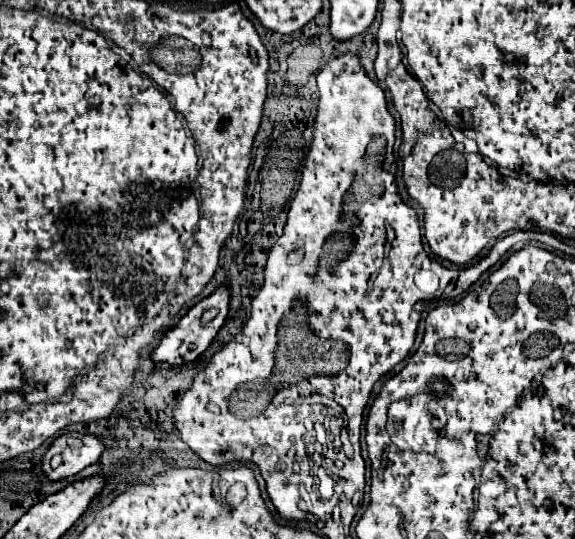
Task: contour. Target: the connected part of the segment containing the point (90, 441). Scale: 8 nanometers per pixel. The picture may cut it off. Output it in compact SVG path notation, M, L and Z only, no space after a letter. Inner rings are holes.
M68 432L62 434L54 440L54 444L50 446L50 450L44 454L42 458L42 470L50 480L62 480L68 478L72 474L78 474L80 470L84 470L86 466L98 462L98 458L104 452L104 442L102 438L94 436L94 434L82 434L82 432ZM54 454L62 454L64 462L62 466L58 466L56 470L50 468L50 458Z

